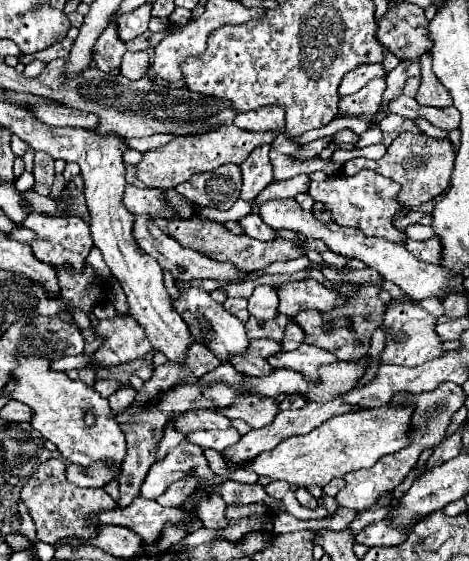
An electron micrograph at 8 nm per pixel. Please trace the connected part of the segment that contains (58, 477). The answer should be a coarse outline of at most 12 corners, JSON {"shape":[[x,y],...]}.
{"shape":[[50,458],[20,490],[36,540],[98,536],[92,514],[116,508],[102,488],[66,480]]}

